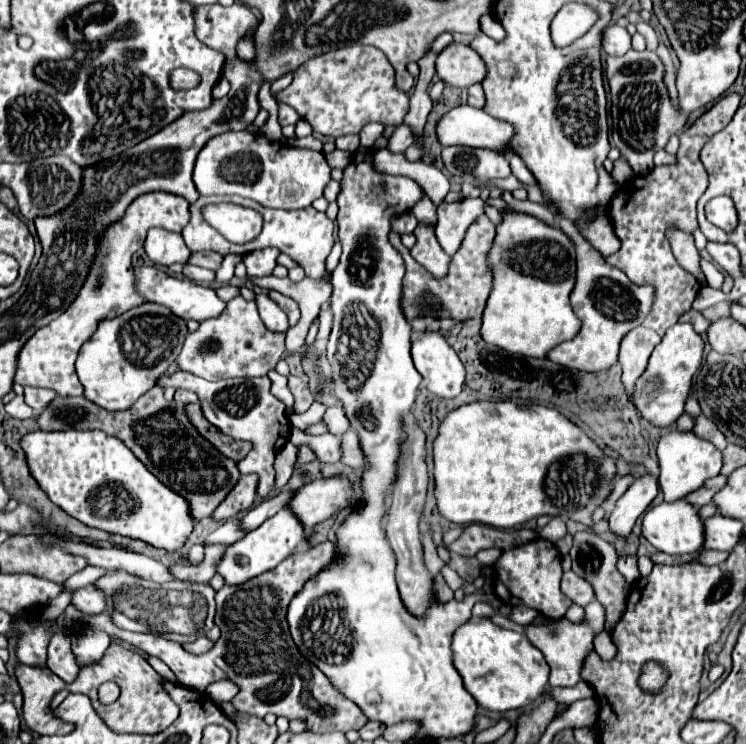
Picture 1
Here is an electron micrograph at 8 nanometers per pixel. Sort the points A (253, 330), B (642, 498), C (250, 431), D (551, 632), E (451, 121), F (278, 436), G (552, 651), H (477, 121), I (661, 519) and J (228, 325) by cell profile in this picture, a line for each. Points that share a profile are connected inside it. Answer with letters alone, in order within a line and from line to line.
A J
B
C F
D G
E H
I

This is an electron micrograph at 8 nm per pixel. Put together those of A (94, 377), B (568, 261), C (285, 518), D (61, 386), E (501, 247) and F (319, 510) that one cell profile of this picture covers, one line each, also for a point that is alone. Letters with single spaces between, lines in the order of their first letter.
A
B E
C
D
F

